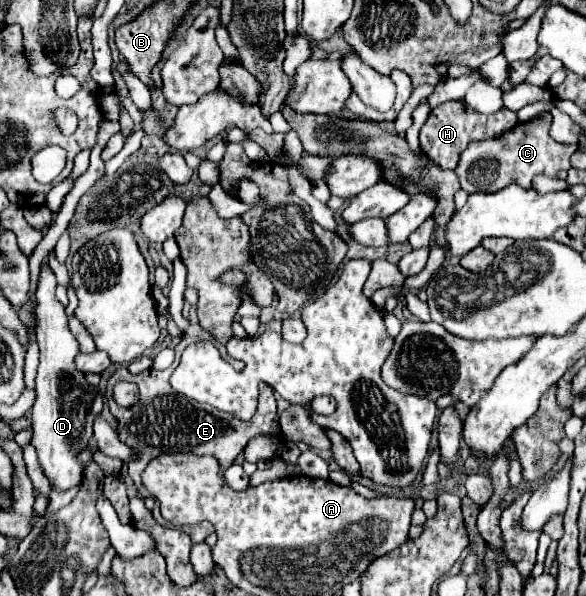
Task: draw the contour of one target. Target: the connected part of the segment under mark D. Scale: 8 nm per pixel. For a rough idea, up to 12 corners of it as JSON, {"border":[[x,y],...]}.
{"border":[[48,266],[38,282],[32,444],[58,490],[82,482],[104,396]]}

